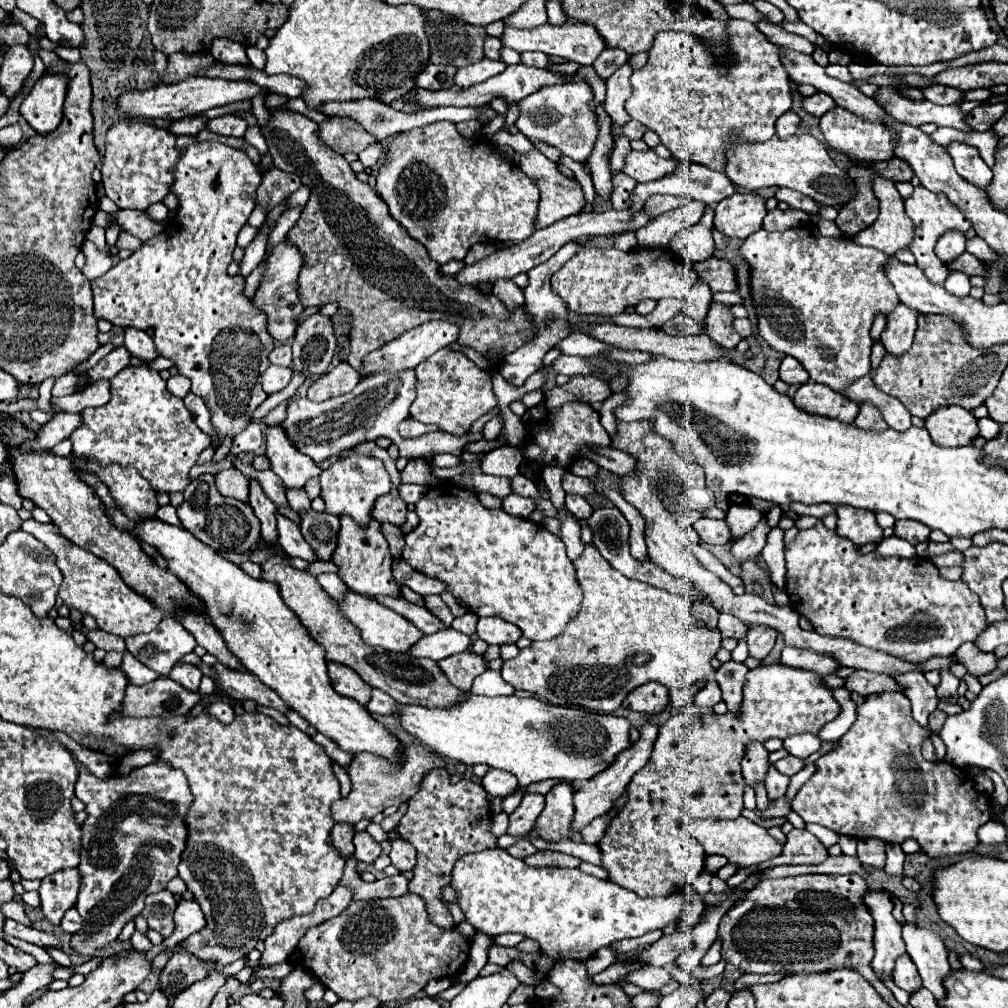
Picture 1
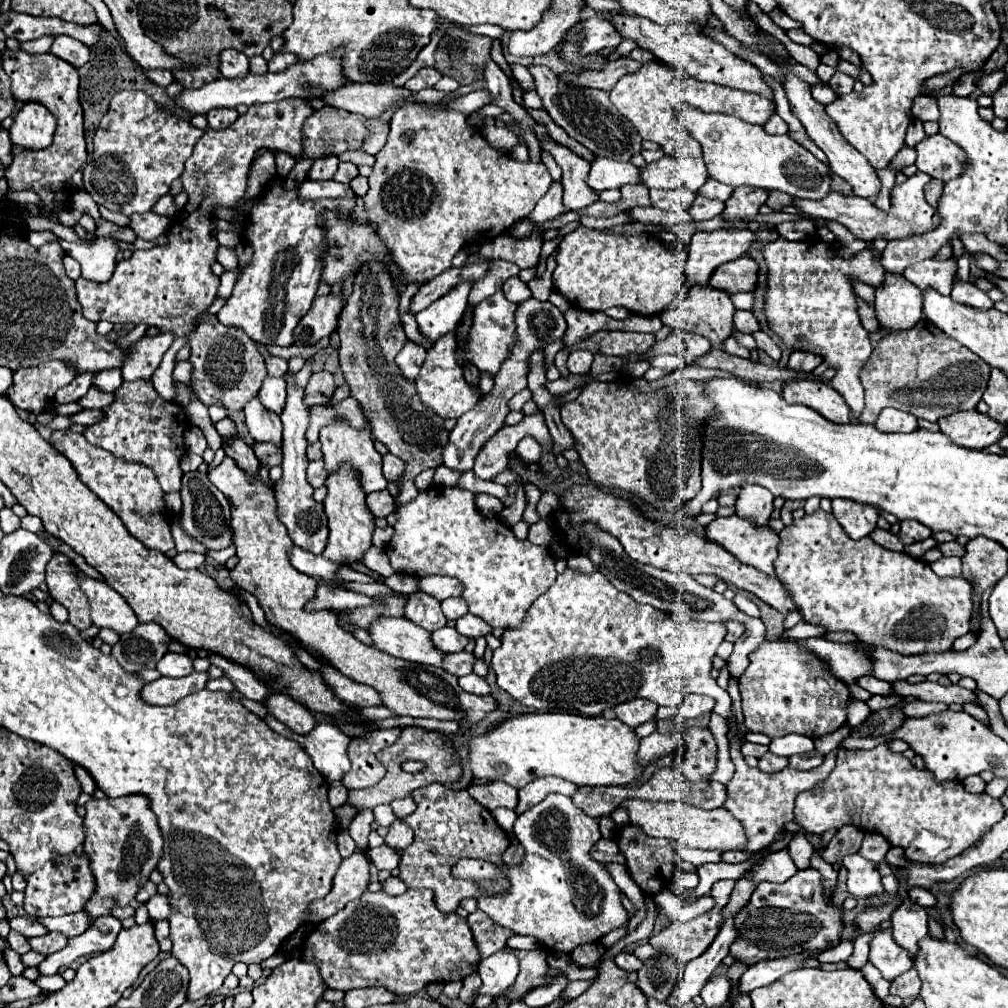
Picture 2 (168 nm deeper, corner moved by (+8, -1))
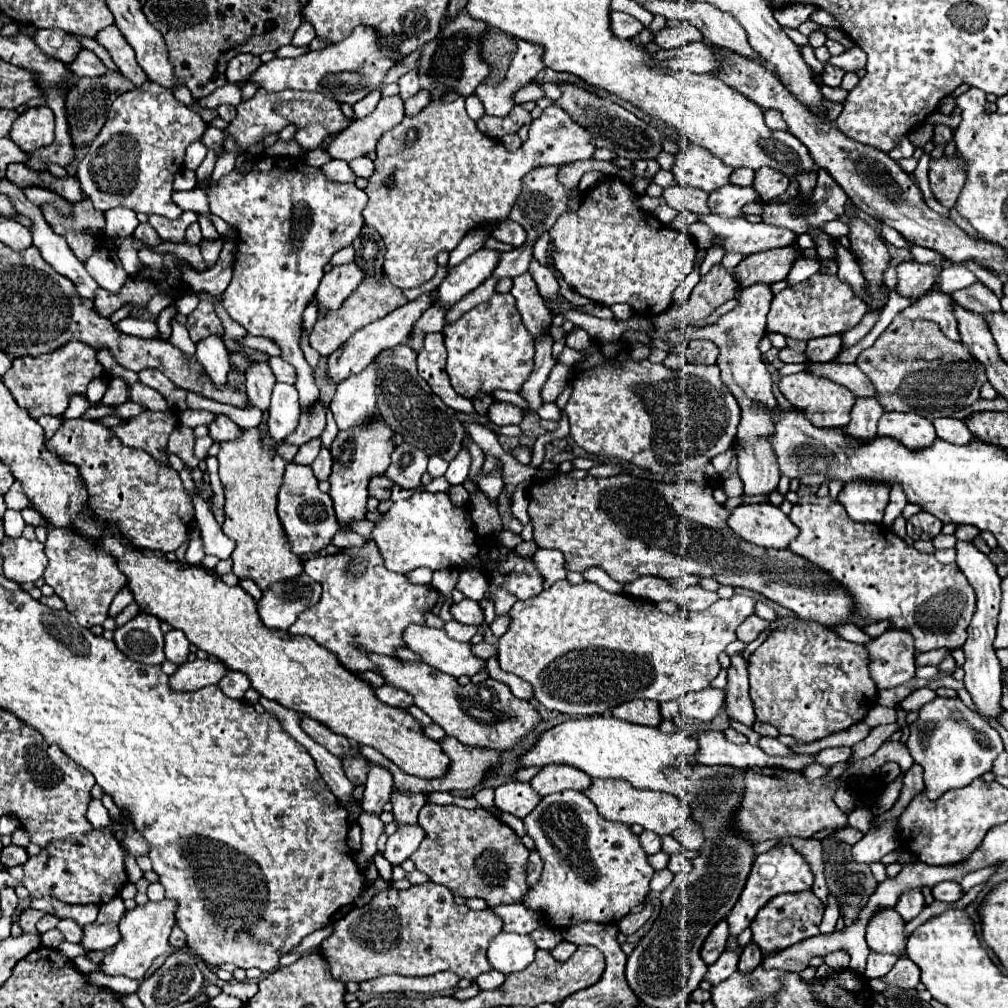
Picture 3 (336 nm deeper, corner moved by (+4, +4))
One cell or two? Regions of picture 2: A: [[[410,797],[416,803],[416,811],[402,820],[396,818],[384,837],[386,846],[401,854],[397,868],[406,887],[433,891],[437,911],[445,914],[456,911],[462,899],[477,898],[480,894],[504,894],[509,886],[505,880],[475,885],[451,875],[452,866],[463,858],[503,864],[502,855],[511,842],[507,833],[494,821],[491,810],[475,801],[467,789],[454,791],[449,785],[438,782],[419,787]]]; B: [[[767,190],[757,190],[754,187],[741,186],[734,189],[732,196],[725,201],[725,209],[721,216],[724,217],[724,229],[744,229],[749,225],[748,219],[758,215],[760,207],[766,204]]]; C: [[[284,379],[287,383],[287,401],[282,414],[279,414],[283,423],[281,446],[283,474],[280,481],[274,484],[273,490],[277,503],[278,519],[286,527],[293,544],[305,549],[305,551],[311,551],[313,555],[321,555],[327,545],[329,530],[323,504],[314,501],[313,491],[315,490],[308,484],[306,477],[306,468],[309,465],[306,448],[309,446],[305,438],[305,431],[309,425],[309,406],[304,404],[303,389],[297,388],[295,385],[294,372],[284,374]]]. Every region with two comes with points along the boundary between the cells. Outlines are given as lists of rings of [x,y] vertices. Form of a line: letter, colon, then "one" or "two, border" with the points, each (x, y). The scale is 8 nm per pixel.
A: two, border (400, 820), (413, 832), (412, 842), (400, 853)
B: one
C: one

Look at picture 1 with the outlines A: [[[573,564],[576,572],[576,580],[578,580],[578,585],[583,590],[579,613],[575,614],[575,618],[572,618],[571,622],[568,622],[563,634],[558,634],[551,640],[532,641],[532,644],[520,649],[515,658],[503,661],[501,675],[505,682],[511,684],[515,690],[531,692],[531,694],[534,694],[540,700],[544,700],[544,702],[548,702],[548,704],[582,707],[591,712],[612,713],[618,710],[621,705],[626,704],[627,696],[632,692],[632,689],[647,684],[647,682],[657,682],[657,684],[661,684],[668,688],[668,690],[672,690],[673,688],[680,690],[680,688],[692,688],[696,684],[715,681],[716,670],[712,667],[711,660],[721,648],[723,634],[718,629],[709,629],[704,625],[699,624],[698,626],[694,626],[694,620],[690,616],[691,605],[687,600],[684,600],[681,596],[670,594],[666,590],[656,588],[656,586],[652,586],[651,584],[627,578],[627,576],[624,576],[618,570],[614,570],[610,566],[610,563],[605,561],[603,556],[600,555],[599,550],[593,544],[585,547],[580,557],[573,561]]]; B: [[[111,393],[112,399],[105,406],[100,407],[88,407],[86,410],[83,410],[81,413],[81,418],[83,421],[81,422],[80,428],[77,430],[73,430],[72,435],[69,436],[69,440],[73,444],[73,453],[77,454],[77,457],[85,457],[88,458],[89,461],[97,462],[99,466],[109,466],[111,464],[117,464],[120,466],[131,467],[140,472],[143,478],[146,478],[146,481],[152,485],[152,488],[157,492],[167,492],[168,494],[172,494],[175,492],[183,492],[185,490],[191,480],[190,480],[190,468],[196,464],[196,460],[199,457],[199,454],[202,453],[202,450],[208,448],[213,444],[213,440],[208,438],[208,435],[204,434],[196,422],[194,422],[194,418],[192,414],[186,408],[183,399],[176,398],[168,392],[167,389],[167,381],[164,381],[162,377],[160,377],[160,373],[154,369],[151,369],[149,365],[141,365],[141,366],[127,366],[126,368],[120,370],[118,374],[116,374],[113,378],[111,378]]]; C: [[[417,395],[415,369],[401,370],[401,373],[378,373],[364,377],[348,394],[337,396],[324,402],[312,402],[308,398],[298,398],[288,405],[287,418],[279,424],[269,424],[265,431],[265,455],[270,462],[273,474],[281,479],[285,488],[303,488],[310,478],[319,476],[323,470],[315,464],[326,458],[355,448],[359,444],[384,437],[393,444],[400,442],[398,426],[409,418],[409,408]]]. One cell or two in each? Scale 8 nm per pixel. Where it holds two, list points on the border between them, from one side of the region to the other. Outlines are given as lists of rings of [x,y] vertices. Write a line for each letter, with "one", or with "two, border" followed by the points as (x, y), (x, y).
A: one
B: one
C: two, border (280, 425), (285, 430), (291, 443), (299, 451), (306, 453), (315, 461)

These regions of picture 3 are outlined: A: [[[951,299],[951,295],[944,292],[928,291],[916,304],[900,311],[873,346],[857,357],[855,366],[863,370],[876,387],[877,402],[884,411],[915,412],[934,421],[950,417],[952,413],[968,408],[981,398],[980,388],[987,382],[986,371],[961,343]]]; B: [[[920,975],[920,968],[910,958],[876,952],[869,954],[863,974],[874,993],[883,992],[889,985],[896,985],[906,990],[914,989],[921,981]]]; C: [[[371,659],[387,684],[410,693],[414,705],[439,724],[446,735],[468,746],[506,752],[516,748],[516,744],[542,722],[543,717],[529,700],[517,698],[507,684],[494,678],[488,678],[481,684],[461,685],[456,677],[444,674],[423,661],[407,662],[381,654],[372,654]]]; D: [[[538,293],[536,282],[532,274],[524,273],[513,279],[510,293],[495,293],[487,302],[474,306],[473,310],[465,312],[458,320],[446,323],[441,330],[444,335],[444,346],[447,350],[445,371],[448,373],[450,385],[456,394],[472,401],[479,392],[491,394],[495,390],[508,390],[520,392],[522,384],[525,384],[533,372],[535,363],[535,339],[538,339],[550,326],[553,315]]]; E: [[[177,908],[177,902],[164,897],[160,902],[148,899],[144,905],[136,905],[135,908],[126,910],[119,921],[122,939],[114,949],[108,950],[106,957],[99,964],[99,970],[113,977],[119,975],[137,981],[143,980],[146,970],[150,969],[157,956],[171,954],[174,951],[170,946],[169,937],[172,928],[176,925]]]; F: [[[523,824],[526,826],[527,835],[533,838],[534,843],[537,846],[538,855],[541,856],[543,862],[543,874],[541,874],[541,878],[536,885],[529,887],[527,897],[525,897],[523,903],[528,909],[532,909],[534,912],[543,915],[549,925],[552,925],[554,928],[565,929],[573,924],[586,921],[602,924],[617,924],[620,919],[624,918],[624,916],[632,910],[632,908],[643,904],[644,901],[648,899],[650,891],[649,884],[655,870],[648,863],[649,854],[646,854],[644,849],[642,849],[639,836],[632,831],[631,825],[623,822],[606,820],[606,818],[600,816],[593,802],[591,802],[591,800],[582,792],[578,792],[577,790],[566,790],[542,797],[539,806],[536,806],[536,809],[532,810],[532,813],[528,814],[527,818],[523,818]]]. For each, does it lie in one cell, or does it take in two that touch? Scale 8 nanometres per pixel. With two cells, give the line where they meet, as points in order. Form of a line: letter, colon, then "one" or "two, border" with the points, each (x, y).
A: two, border (899, 314), (909, 318), (932, 319), (948, 338), (960, 342)
B: two, border (898, 956), (884, 975), (868, 980)
C: one
D: two, border (510, 293), (517, 312), (534, 339)
E: one
F: one

